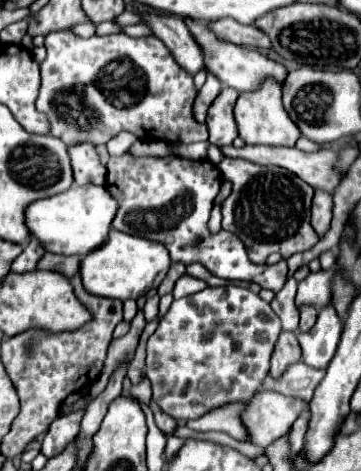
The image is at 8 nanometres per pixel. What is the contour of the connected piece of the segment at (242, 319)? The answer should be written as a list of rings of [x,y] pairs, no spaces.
[[[227,284],[173,300],[169,312],[163,316],[155,334],[147,342],[145,374],[153,386],[153,400],[161,410],[177,420],[199,418],[205,412],[229,402],[247,402],[269,374],[269,358],[279,334],[281,322],[277,314],[249,288]]]

